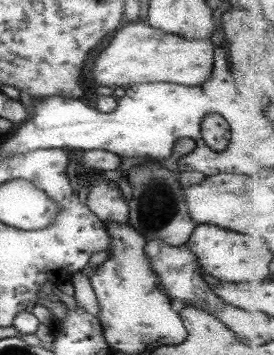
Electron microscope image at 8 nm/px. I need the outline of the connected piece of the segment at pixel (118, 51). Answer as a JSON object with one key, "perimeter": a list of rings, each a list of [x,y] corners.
{"perimeter":[[[138,20],[124,21],[112,34],[103,43],[106,46],[96,46],[98,54],[94,54],[94,64],[88,72],[88,86],[98,84],[113,90],[116,86],[126,88],[130,84],[161,82],[191,87],[202,84],[210,74],[214,44],[208,38],[186,40]]]}

